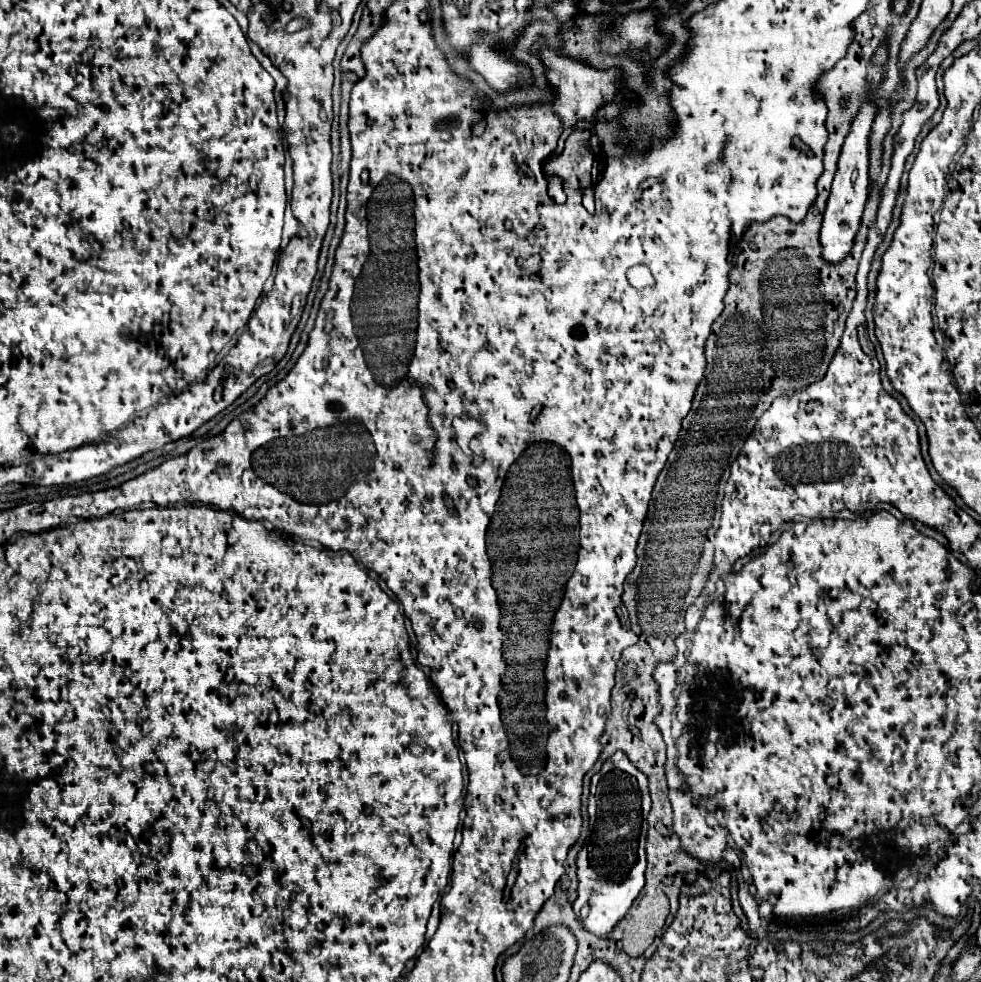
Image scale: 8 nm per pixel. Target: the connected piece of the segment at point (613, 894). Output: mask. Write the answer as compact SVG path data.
M617 751L611 759L607 759L605 763L603 763L603 767L601 767L601 771L599 773L595 773L593 777L591 777L591 795L589 795L589 815L591 815L591 837L589 837L589 843L587 845L583 845L583 849L579 851L579 857L577 857L577 877L579 877L579 897L577 897L577 901L573 903L573 909L575 909L575 915L583 921L583 925L585 925L585 929L587 931L591 931L593 935L597 935L597 937L605 937L607 933L611 933L611 929L619 923L619 919L629 911L629 907L633 905L633 901L637 899L637 895L639 895L639 891L643 889L643 885L645 885L645 877L643 877L643 873L645 873L645 865L647 865L647 861L645 861L645 835L647 835L647 815L649 815L649 809L651 809L651 797L649 797L649 787L647 787L647 777L629 761L629 757L623 753L623 751Z

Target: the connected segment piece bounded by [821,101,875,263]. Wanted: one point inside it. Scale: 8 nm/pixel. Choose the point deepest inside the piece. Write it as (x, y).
(845, 205)

